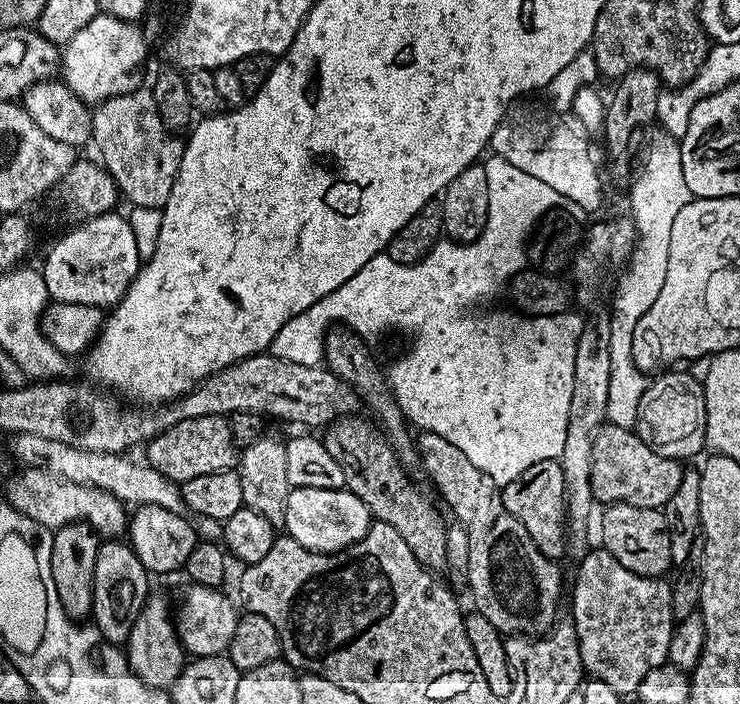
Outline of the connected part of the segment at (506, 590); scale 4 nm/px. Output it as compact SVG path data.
M427 430L421 431L418 436L418 456L424 463L424 472L432 479L432 484L444 495L446 503L452 507L452 512L461 520L468 524L468 588L472 591L472 600L475 611L481 612L505 637L511 638L517 634L529 638L540 638L551 633L557 627L556 615L560 612L560 595L565 595L564 580L560 577L560 568L553 557L547 556L532 541L526 526L518 522L506 510L504 498L498 485L489 478L485 472L478 470L454 442L446 442L438 434Z

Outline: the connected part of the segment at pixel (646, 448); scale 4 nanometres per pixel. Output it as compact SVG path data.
M605 422L600 425L592 440L592 499L599 503L601 500L604 506L626 503L630 506L663 509L664 504L670 502L674 490L678 490L678 482L682 482L685 469L681 461L658 454L643 435L640 437L636 434L633 429L617 424Z

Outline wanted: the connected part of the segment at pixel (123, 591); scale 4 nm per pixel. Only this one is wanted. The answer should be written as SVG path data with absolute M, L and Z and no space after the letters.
M108 538L101 543L98 558L94 562L92 616L94 621L96 620L95 631L109 644L123 645L132 633L136 619L140 617L140 611L146 607L146 601L150 596L148 579L150 579L148 569L144 567L135 550L123 539Z

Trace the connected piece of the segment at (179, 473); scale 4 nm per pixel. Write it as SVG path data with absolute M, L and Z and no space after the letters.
M199 416L189 420L177 420L177 424L169 432L151 437L152 453L146 457L151 467L173 482L183 482L190 478L198 478L201 474L231 472L239 465L242 452L229 424L229 417Z

